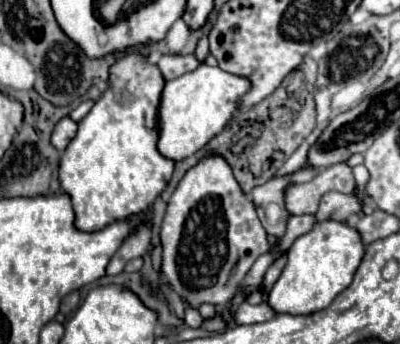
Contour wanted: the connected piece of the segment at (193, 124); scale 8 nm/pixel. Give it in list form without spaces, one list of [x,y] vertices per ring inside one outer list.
[[[201,63],[195,71],[167,81],[157,107],[157,149],[163,157],[179,163],[201,151],[215,135],[219,135],[235,113],[235,105],[243,93],[249,91],[249,81],[219,67]]]

